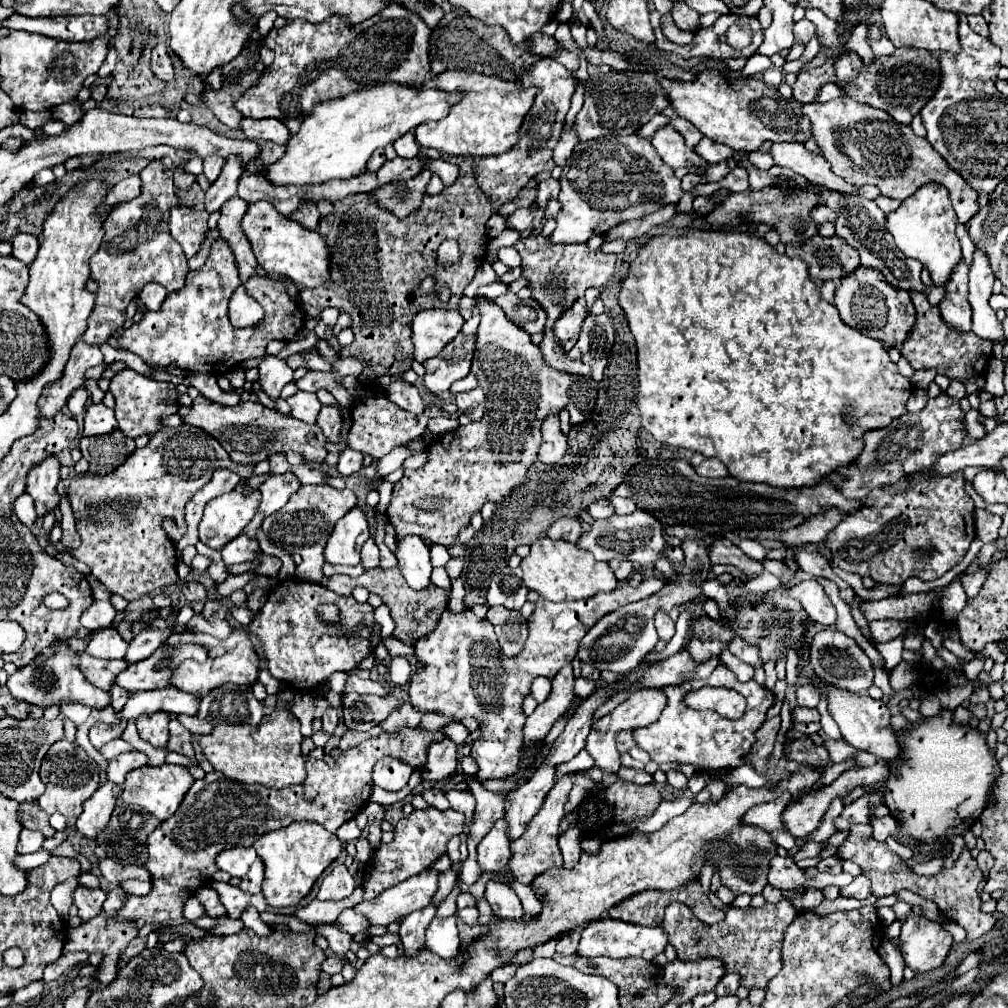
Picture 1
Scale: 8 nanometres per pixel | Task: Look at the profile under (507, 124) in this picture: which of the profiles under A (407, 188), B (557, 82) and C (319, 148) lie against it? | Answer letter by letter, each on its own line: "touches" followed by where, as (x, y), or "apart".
A: apart
B: touches (521, 124)
C: touches (451, 106)

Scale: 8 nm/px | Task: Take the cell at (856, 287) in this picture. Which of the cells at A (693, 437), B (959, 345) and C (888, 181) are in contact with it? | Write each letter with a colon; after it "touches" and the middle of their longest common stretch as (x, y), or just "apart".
A: touches (857, 329)
B: touches (915, 319)
C: apart

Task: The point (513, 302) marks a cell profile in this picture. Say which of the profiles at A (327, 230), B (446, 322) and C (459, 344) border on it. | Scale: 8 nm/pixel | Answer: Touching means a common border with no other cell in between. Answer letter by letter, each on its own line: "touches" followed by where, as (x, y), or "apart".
A: apart
B: apart
C: apart

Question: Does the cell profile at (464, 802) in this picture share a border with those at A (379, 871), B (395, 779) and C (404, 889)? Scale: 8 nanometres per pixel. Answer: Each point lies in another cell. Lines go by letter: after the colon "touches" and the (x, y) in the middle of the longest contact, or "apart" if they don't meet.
A: touches (459, 812)
B: apart
C: apart

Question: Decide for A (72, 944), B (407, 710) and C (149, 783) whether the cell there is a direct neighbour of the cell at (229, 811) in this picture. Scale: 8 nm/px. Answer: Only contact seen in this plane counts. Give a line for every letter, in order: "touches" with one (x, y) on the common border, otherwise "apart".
A: touches (122, 907)
B: touches (399, 730)
C: touches (180, 803)

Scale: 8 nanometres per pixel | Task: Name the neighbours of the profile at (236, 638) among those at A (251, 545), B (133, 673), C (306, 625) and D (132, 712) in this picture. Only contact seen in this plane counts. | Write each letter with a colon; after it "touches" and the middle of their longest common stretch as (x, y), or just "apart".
A: apart
B: touches (189, 658)
C: touches (250, 635)
D: touches (185, 691)

